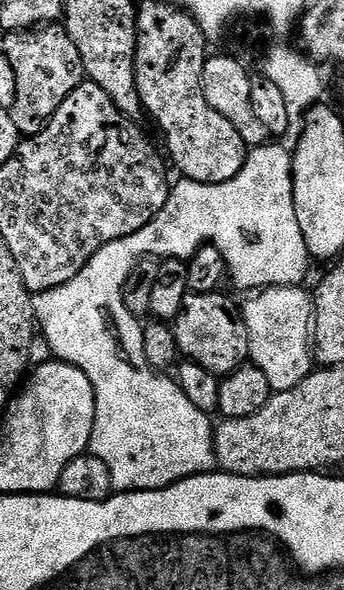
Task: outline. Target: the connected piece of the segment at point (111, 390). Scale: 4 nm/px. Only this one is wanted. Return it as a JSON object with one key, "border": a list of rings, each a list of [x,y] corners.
{"border":[[[266,142],[254,148],[245,157],[243,170],[222,184],[200,184],[194,180],[178,179],[172,185],[167,202],[143,230],[127,238],[119,238],[103,246],[63,286],[55,290],[36,293],[33,301],[33,315],[37,318],[39,332],[50,346],[52,355],[83,370],[91,378],[95,390],[95,426],[91,434],[88,451],[99,458],[111,470],[111,482],[118,493],[158,492],[160,488],[170,488],[180,480],[192,476],[204,476],[214,471],[217,455],[213,449],[215,424],[210,413],[199,410],[191,403],[191,398],[183,394],[176,379],[167,377],[147,362],[143,354],[142,321],[137,320],[127,310],[125,294],[129,275],[133,267],[144,256],[169,258],[174,255],[172,248],[196,250],[203,244],[215,245],[223,254],[228,279],[245,294],[252,294],[262,288],[291,288],[304,285],[309,272],[311,257],[309,247],[299,230],[299,218],[295,218],[295,198],[293,197],[293,157],[290,149],[277,142]]]}

